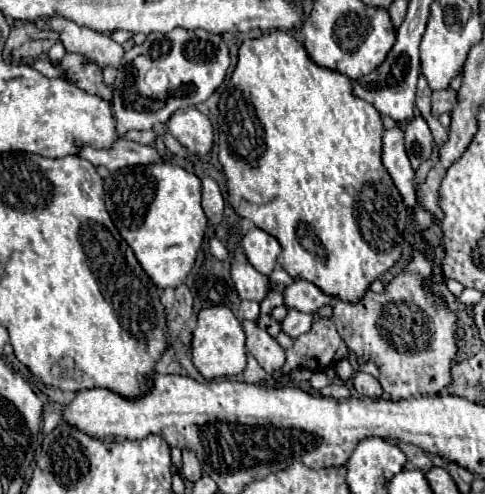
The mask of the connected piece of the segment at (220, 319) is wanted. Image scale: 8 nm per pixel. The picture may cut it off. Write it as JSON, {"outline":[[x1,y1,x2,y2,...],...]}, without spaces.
{"outline":[[214,306,198,312,196,330,192,334,192,362,198,372,206,378,222,378,240,374,246,368,246,346,244,346,244,330,234,312,226,306]]}

